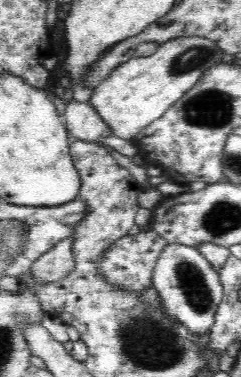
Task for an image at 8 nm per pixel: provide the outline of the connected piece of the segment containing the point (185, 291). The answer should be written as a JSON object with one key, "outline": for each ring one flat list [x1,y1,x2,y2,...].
{"outline":[[170,243,162,249,152,272,152,285,167,316,206,338,215,325,215,313,223,299,222,283,211,262,197,250,197,246]]}

